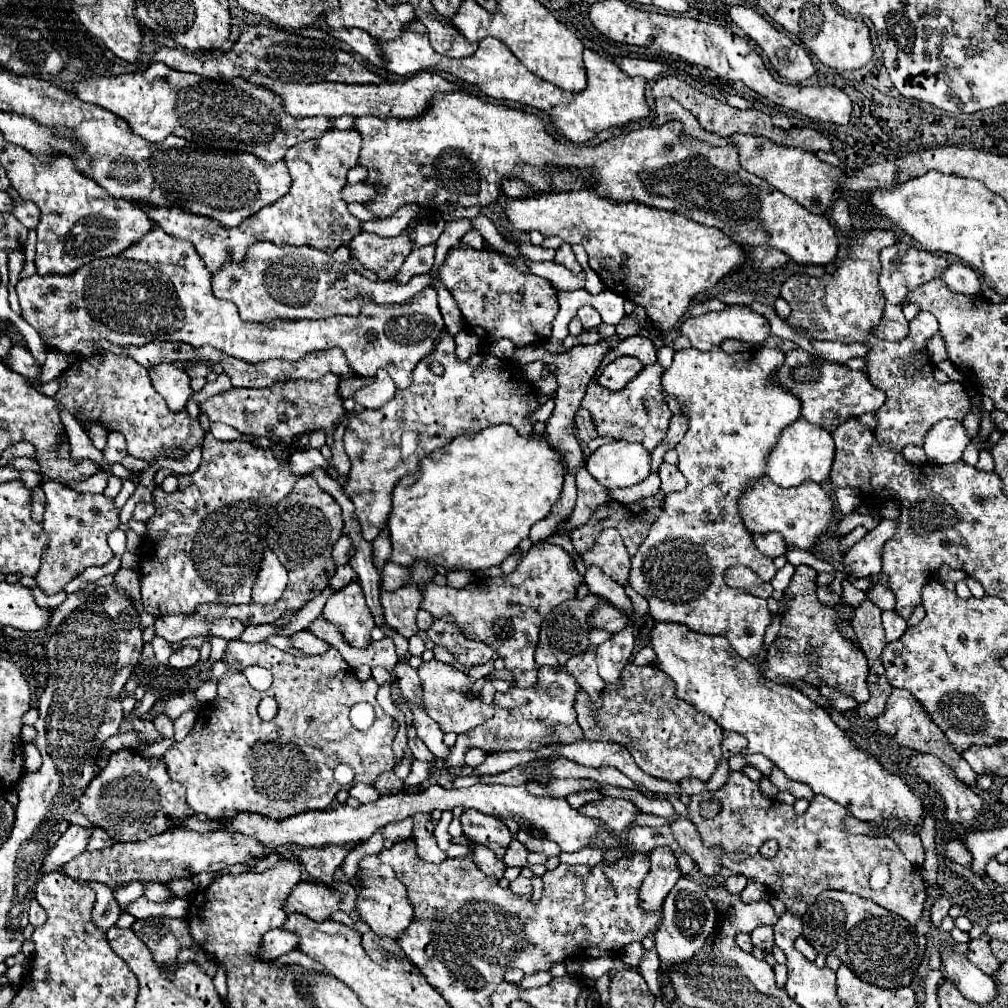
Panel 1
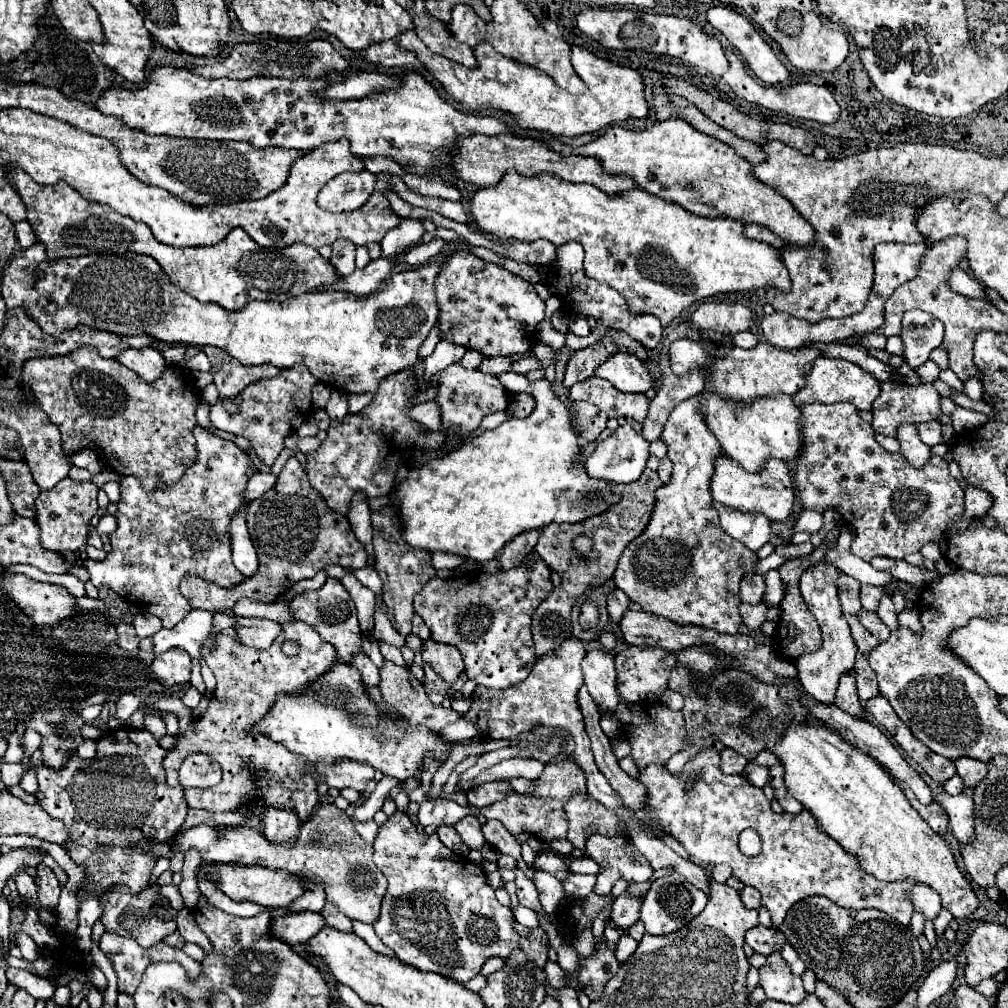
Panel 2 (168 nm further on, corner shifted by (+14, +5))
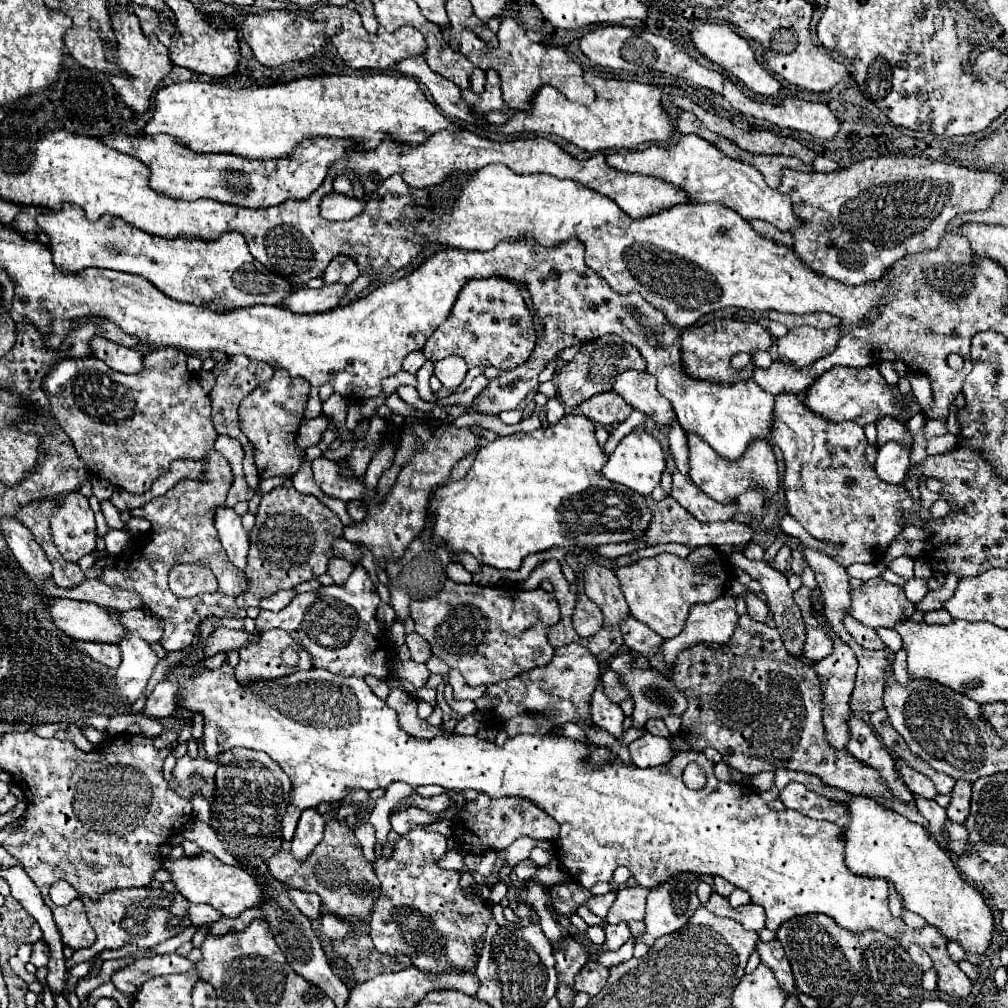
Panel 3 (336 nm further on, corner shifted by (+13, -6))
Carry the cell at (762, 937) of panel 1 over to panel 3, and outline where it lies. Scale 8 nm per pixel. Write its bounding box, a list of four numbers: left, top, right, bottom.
[755,940,793,996]

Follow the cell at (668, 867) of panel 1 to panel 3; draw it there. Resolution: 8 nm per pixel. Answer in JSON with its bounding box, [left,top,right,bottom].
[603,922,631,950]

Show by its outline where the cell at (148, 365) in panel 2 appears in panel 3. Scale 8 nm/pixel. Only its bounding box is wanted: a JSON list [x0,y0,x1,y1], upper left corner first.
[91,338,143,374]

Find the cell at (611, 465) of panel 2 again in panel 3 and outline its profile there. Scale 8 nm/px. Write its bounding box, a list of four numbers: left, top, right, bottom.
[601,430,665,496]

